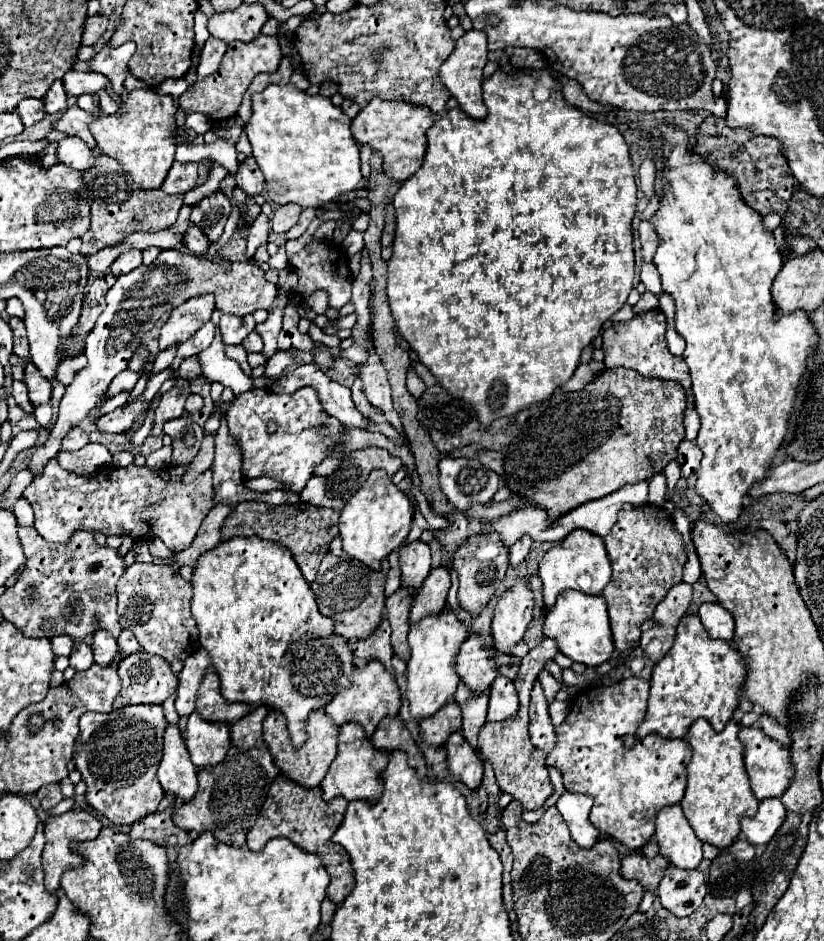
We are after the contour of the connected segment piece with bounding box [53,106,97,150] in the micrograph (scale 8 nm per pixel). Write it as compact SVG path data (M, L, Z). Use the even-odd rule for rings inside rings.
M71 106L63 112L63 116L53 124L55 130L67 134L67 136L77 136L81 138L91 150L97 146L91 132L89 132L89 122L93 120L91 114L87 114L85 110L81 110L79 106Z

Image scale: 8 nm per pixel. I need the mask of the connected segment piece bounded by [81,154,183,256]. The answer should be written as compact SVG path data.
M105 154L97 156L97 162L83 172L89 206L91 206L91 226L81 236L81 254L93 256L105 246L113 246L123 242L123 238L131 232L157 232L175 224L177 214L183 206L183 196L171 196L163 190L141 190L131 180L129 174L121 168L121 164Z

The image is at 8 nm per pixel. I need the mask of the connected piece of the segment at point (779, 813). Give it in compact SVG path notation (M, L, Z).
M765 798L759 802L759 812L753 818L743 818L741 834L755 846L767 844L785 820L785 806L779 798Z

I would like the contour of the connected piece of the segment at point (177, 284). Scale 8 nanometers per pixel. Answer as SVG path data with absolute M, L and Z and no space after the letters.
M161 250L159 258L151 266L141 266L125 276L119 276L115 286L107 292L107 306L103 314L99 316L93 332L89 332L87 336L85 356L89 364L67 386L67 392L59 406L57 424L49 432L47 442L33 452L33 458L27 464L27 470L33 474L33 478L41 476L45 464L57 456L57 452L61 450L61 440L69 432L69 428L77 426L77 422L83 420L101 402L111 380L127 368L131 356L141 342L141 336L151 330L165 312L181 306L193 296L213 294L217 298L217 292L221 292L221 302L217 302L221 312L243 316L253 314L259 308L269 310L269 306L277 298L277 286L269 284L263 274L265 272L261 268L245 262L233 262L229 268L221 268L203 255L191 255L181 250Z

